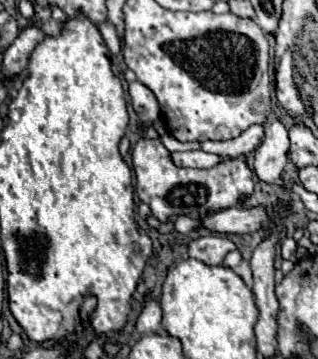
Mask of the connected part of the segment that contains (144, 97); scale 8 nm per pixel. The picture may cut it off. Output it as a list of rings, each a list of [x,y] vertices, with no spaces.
[[[132,82],[128,92],[130,92],[132,106],[134,106],[140,122],[152,124],[160,116],[160,106],[158,106],[154,92],[148,86],[144,86],[142,82]]]

